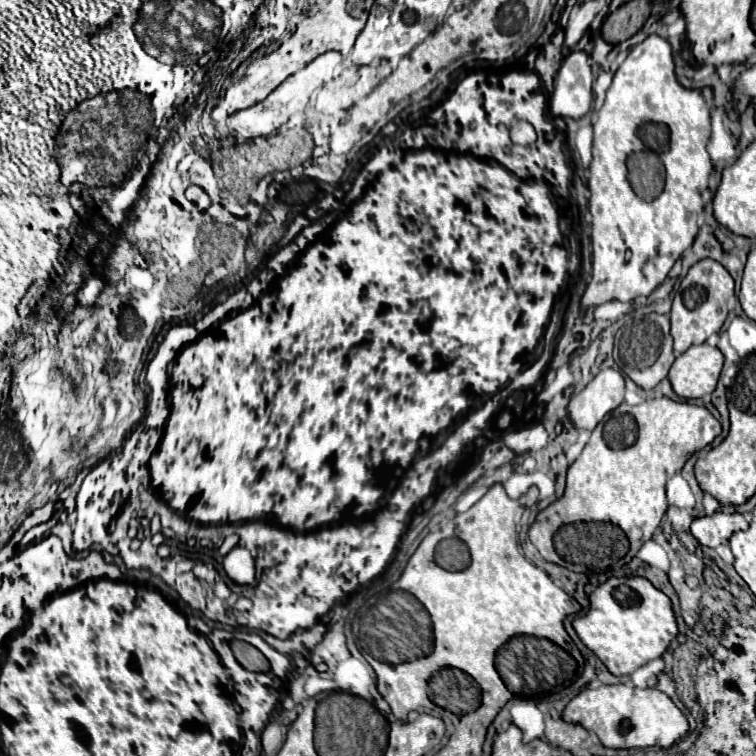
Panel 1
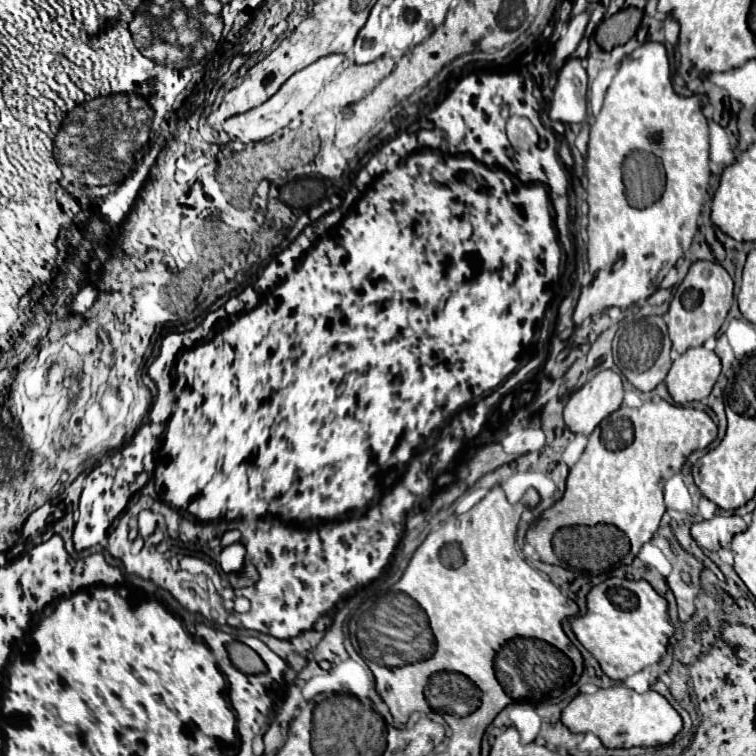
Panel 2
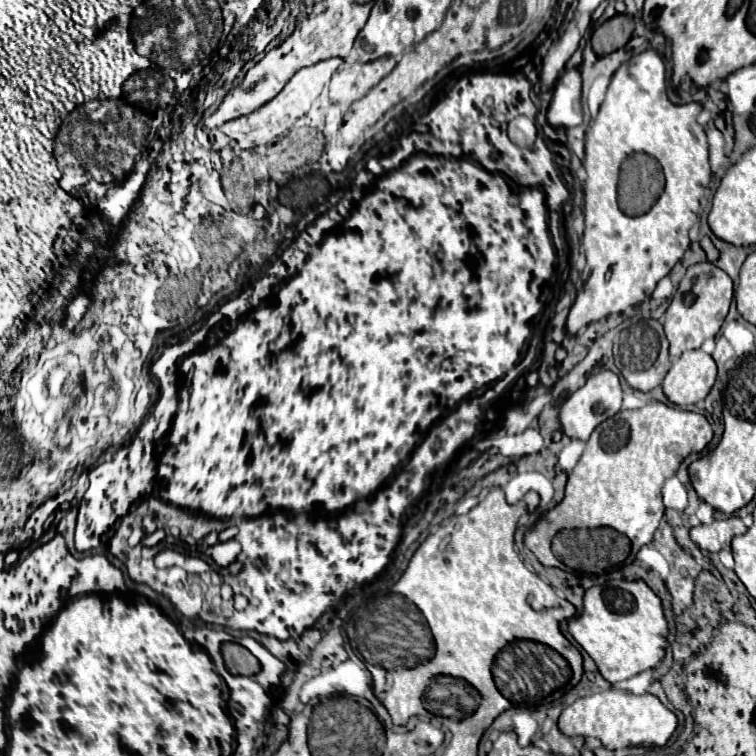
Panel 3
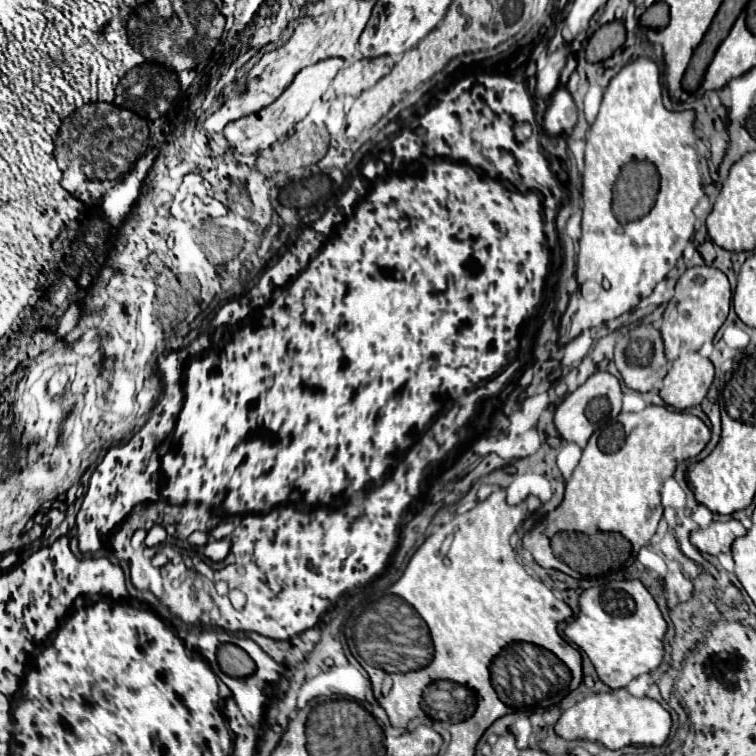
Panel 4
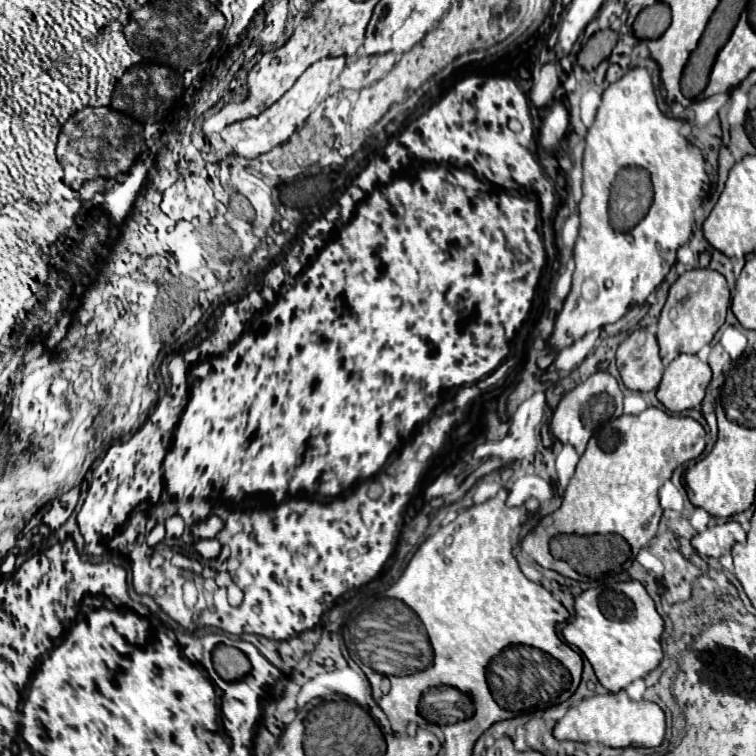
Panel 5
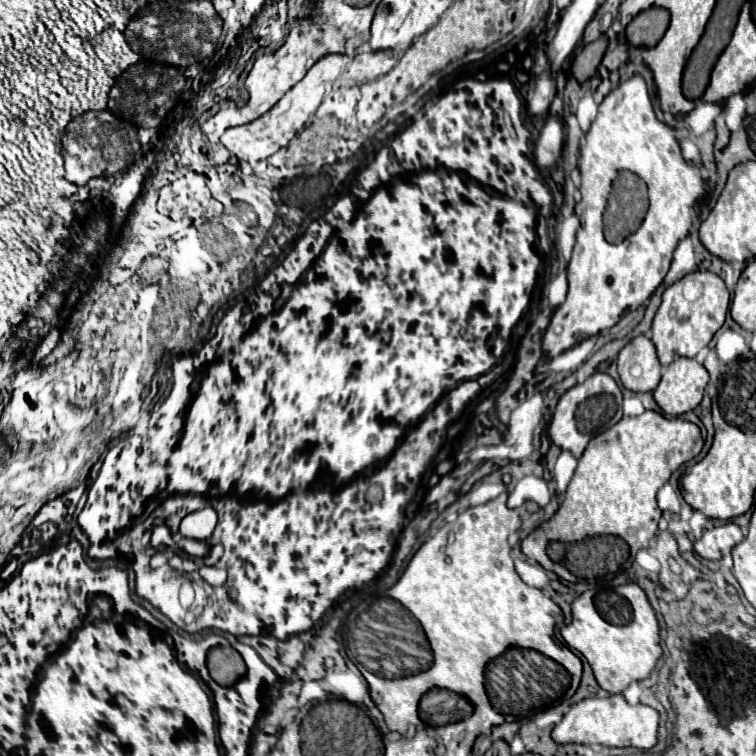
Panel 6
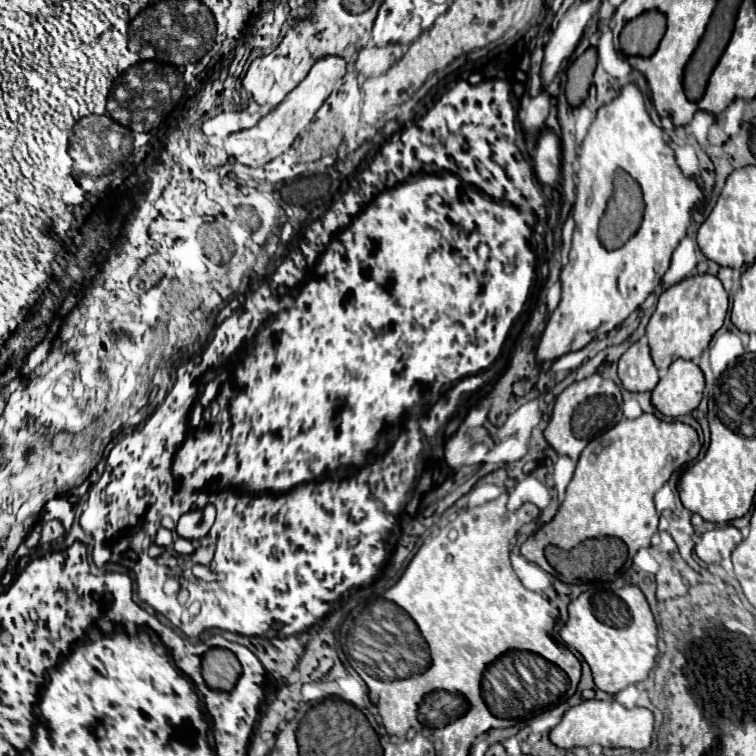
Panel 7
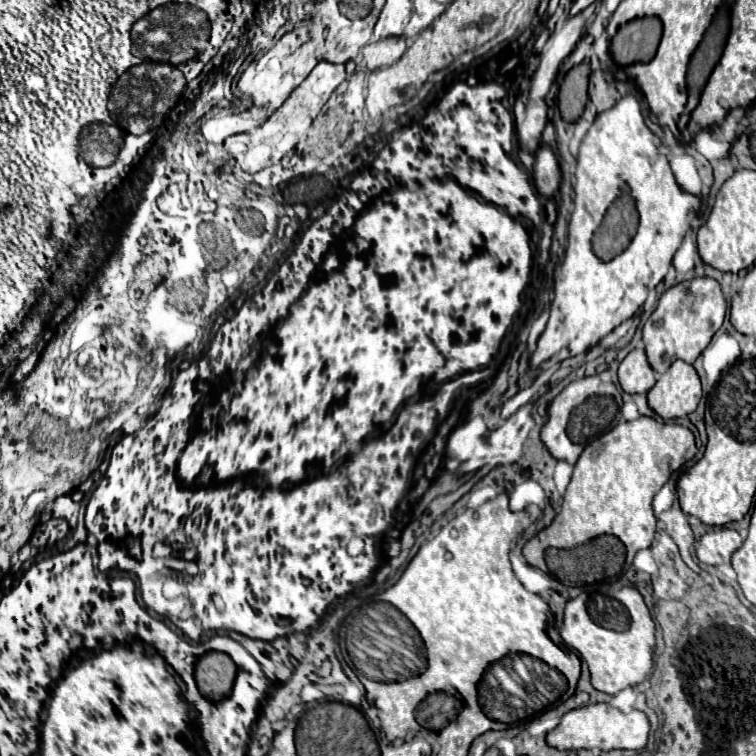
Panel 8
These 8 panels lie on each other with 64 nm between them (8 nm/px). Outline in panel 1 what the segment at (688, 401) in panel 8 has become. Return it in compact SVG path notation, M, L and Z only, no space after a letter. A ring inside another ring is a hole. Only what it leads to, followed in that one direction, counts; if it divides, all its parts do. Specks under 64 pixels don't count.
M708 344L690 346L680 354L668 374L672 390L678 398L696 400L706 394L712 394L722 370L724 356L718 348Z

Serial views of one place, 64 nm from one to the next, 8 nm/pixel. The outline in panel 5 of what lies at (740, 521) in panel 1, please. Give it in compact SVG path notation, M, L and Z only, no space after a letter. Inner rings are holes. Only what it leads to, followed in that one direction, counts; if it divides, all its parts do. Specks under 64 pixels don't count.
M734 520L726 522L726 524L718 524L712 526L700 534L696 534L692 538L692 546L696 548L696 552L700 556L710 556L710 558L720 558L730 554L730 548L736 542L744 542L746 540L746 532L742 530L742 526Z

